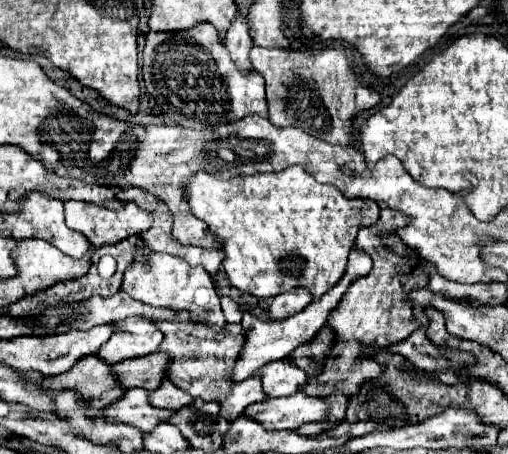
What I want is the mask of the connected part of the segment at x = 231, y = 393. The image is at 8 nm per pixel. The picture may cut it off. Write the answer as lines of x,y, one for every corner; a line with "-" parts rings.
179,312
175,318
177,320
155,320
157,328
163,330
165,336
157,352
163,354
167,352
167,356
171,358
171,364
167,368
167,378
171,382
175,382
181,390
189,392
193,398
203,398
205,402
217,402
221,406
223,418
231,420
239,418
239,414
247,406
263,402
263,398
267,398
263,394
259,376
251,376
239,384
227,380
245,343
245,334
239,324
227,324
227,328
221,330
217,326
191,322
187,312

